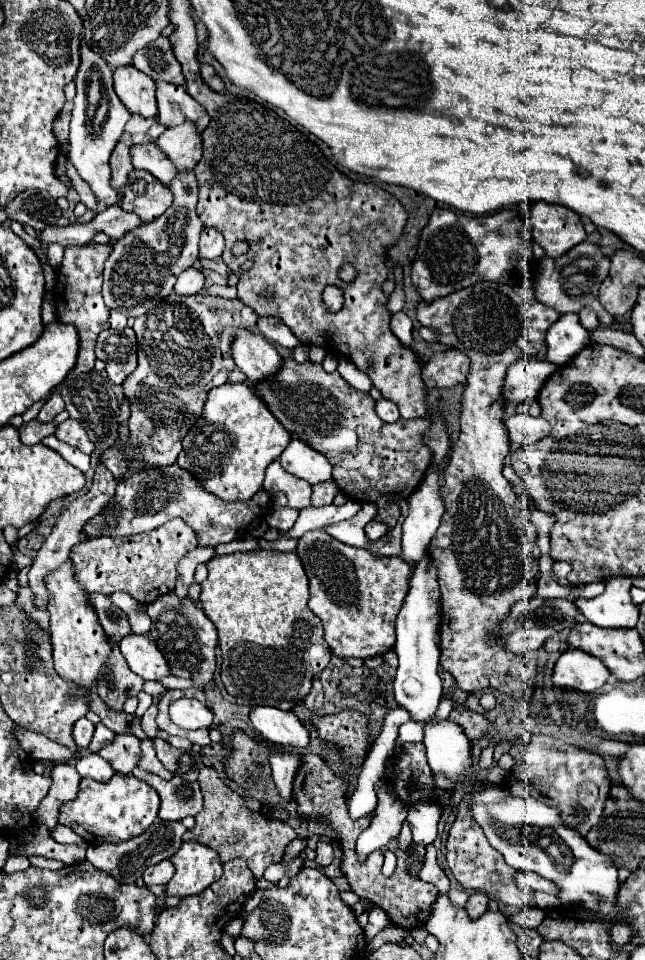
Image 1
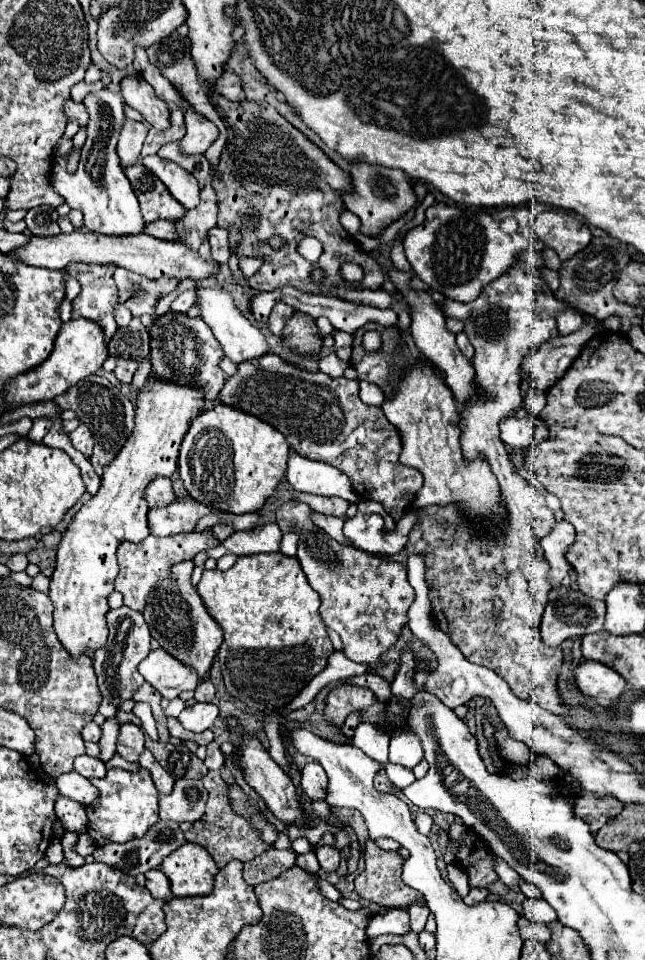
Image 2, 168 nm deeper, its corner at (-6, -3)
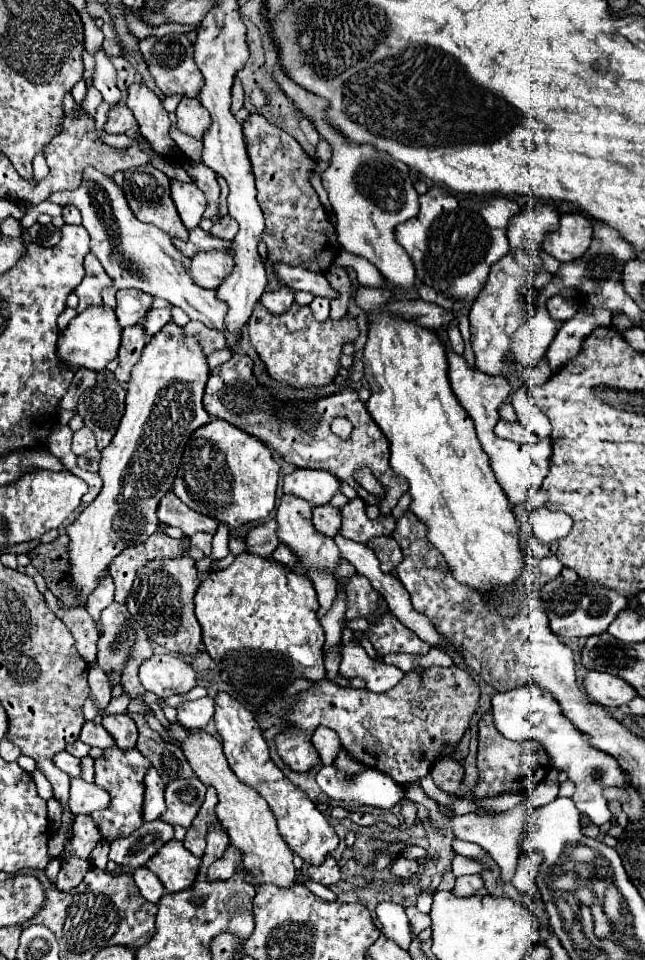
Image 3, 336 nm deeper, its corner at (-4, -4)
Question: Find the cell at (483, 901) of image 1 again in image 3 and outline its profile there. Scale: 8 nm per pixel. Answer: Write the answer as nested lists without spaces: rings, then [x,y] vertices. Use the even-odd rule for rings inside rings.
[[[471,874],[471,876],[461,876],[455,880],[455,886],[453,886],[453,894],[457,898],[469,898],[473,894],[477,894],[477,890],[483,888],[483,880],[479,874]]]

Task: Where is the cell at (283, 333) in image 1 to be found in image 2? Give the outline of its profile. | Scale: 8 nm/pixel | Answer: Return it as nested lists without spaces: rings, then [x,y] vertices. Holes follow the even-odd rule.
[[[277,303],[277,307],[273,307],[273,311],[271,311],[271,315],[269,315],[269,329],[271,329],[271,333],[279,337],[279,335],[283,333],[283,327],[285,327],[287,319],[289,319],[293,313],[295,313],[293,307],[289,307],[289,305],[285,305],[285,303]]]

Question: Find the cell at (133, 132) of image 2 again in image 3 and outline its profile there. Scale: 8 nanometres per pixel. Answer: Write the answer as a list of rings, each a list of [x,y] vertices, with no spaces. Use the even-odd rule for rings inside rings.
[[[125,104],[111,106],[109,118],[107,118],[107,124],[105,124],[105,130],[109,134],[127,134],[135,126],[137,126],[137,120],[133,118],[133,112]]]

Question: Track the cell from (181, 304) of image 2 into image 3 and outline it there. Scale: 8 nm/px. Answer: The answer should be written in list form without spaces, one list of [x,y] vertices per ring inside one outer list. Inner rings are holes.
[[[157,308],[151,310],[145,318],[143,318],[143,328],[149,336],[157,334],[165,324],[171,322],[171,308]]]

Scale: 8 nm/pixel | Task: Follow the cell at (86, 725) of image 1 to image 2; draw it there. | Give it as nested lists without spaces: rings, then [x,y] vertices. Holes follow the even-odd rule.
[[[93,721],[87,723],[83,727],[83,739],[91,741],[91,743],[99,743],[99,739],[101,739],[101,727],[97,723],[93,723]]]

